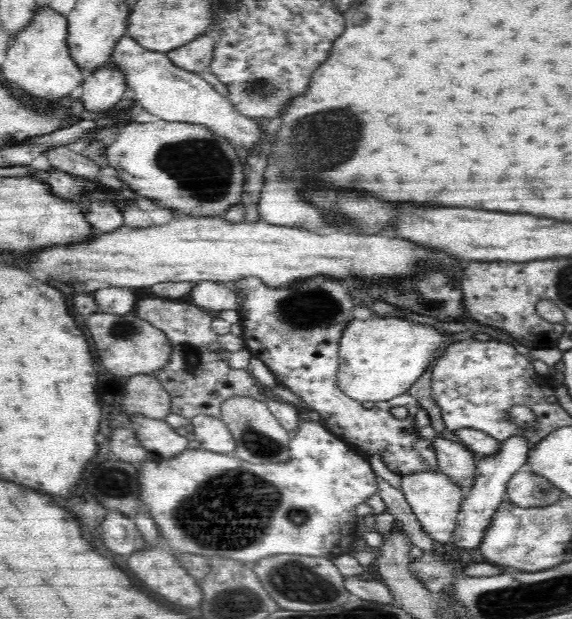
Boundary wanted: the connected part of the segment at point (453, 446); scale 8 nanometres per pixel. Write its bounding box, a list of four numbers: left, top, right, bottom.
[432,437,476,490]

